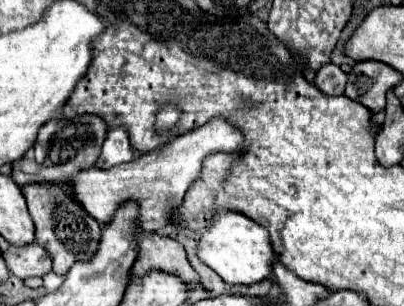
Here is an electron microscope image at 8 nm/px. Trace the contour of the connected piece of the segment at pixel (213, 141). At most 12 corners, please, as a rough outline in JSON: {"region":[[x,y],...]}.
{"region":[[225,119],[109,171],[67,181],[97,223],[137,203],[143,231],[165,227],[209,153],[239,153]]}

